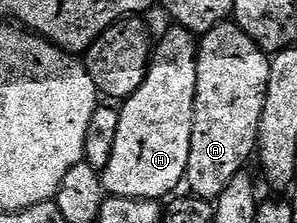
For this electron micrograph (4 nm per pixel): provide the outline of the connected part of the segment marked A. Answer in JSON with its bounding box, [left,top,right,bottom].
[185,23,271,203]

